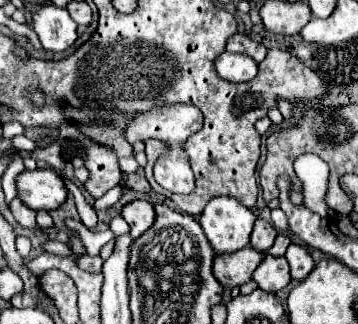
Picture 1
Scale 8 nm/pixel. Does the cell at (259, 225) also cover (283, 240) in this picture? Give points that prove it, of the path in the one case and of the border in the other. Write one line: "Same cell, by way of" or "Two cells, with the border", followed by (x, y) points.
Two cells, with the border (267, 253), (267, 251), (272, 247), (272, 244), (274, 244), (276, 236), (280, 232)

